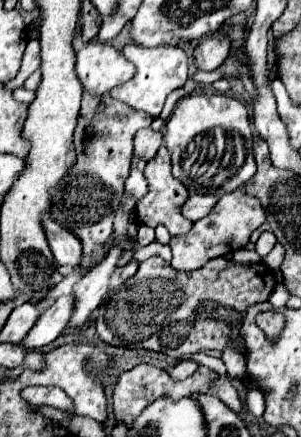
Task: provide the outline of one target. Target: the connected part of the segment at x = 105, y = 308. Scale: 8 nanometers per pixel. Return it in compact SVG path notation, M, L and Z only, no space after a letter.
M150 258L140 262L138 272L128 278L118 290L108 294L108 300L100 304L96 318L98 336L112 344L124 348L146 348L164 352L170 358L188 358L196 352L204 350L224 350L228 344L234 344L238 352L246 350L244 338L240 336L242 320L246 316L246 308L256 302L266 302L276 288L274 272L258 262L258 264L236 264L228 258L214 258L206 262L202 268L192 272L174 270L162 258Z

